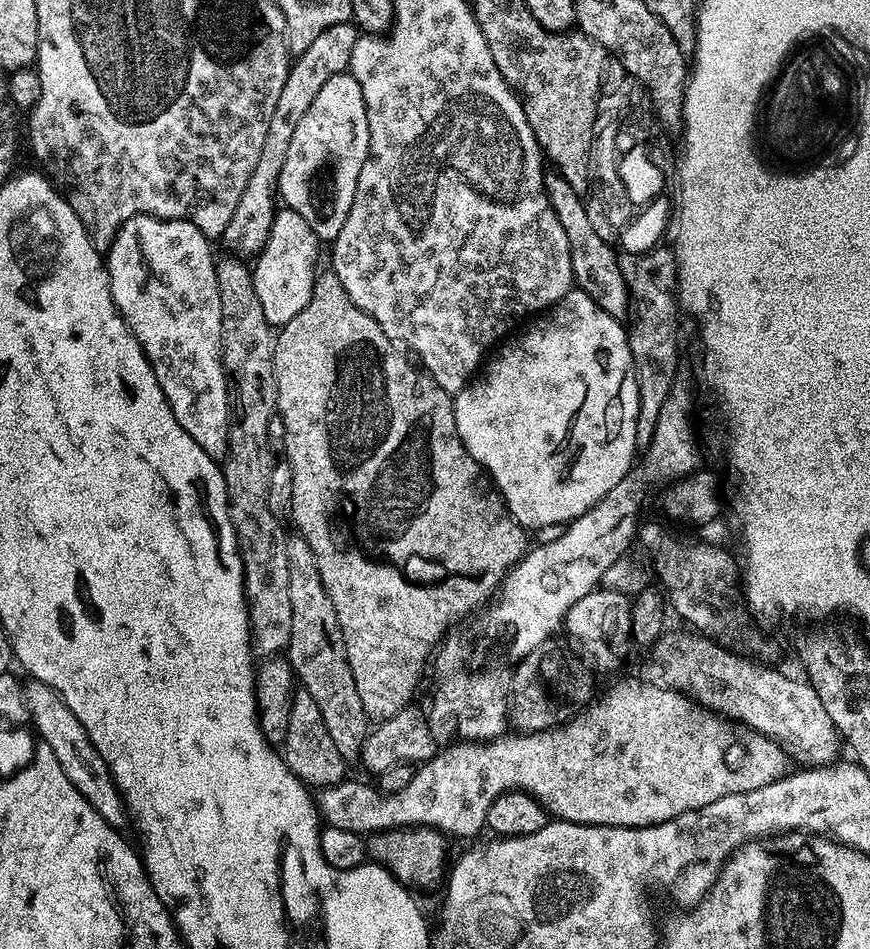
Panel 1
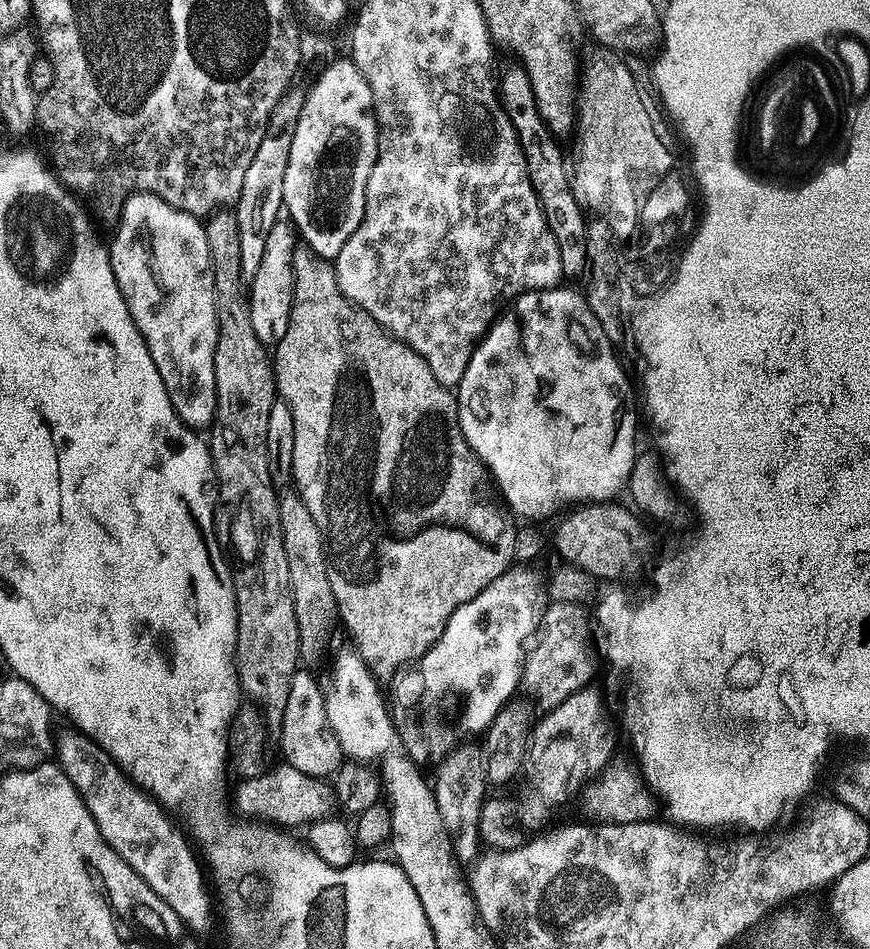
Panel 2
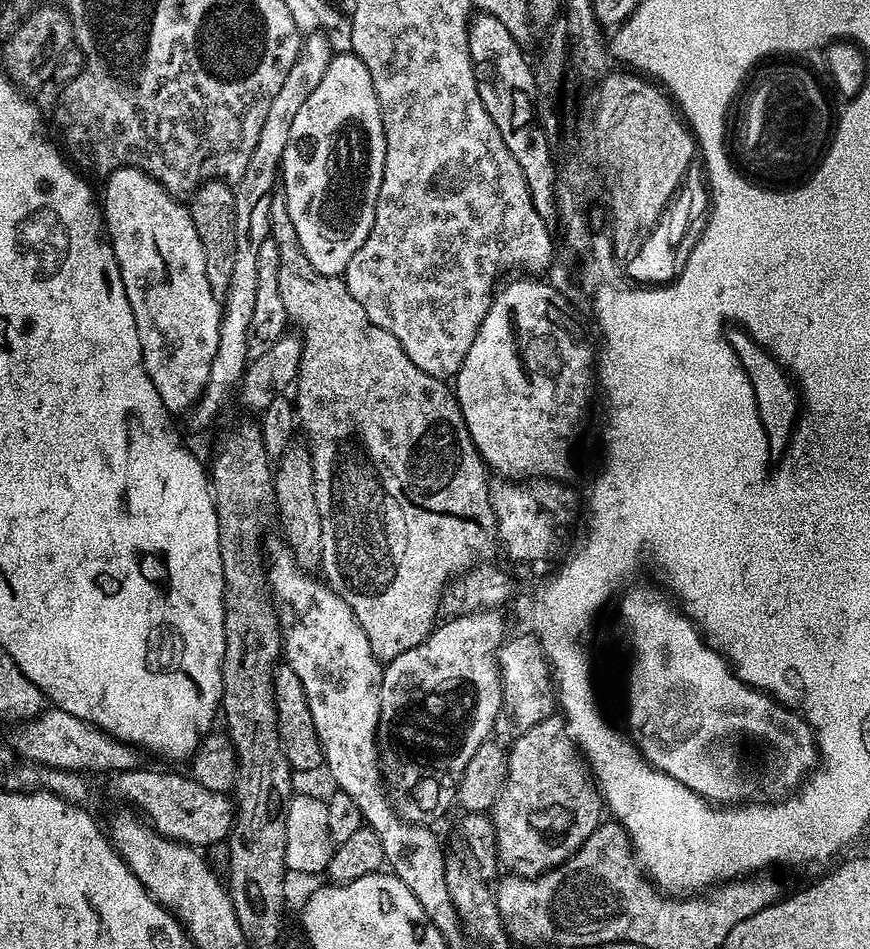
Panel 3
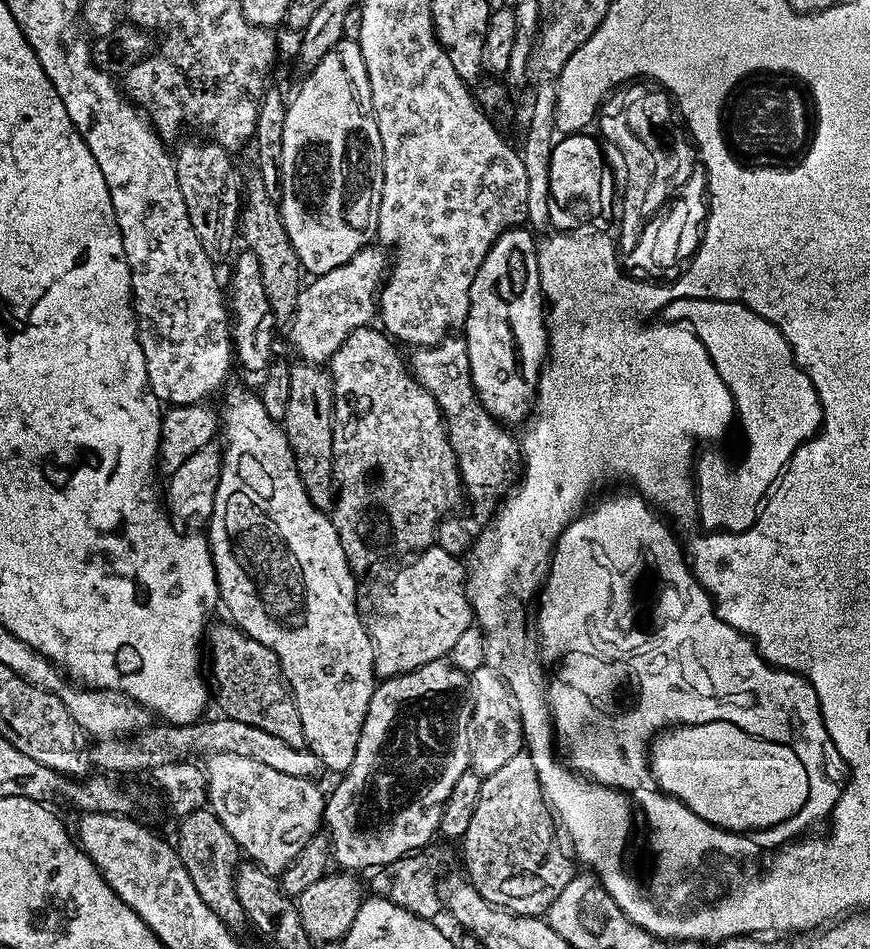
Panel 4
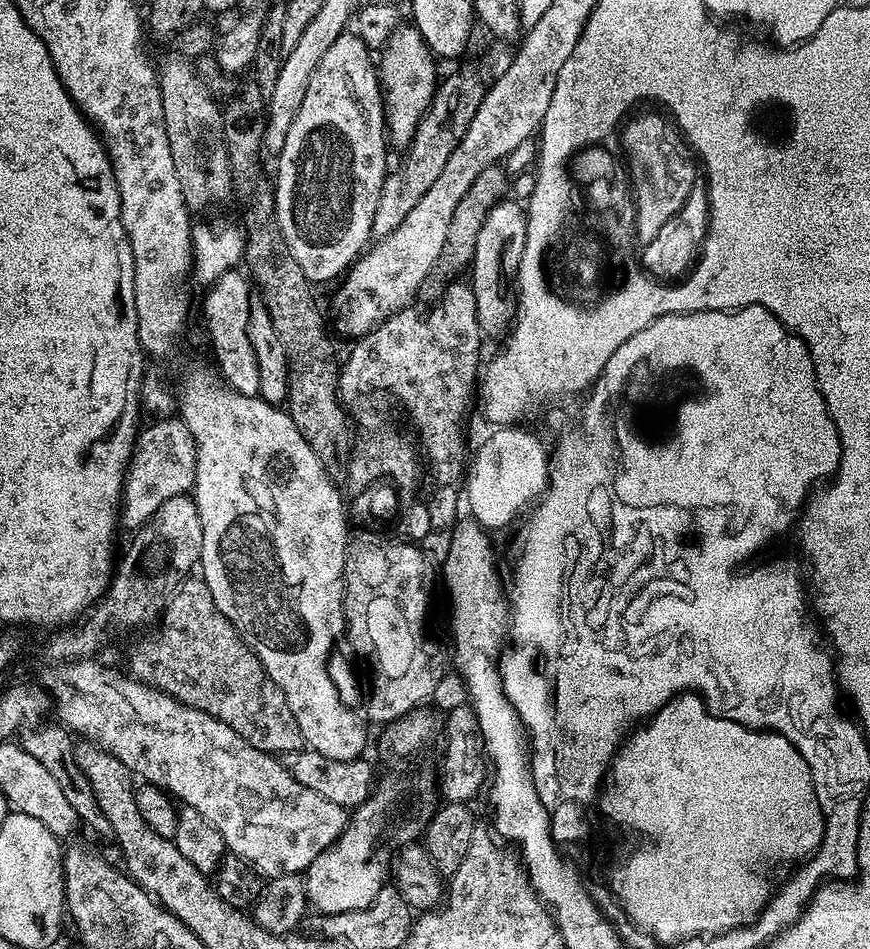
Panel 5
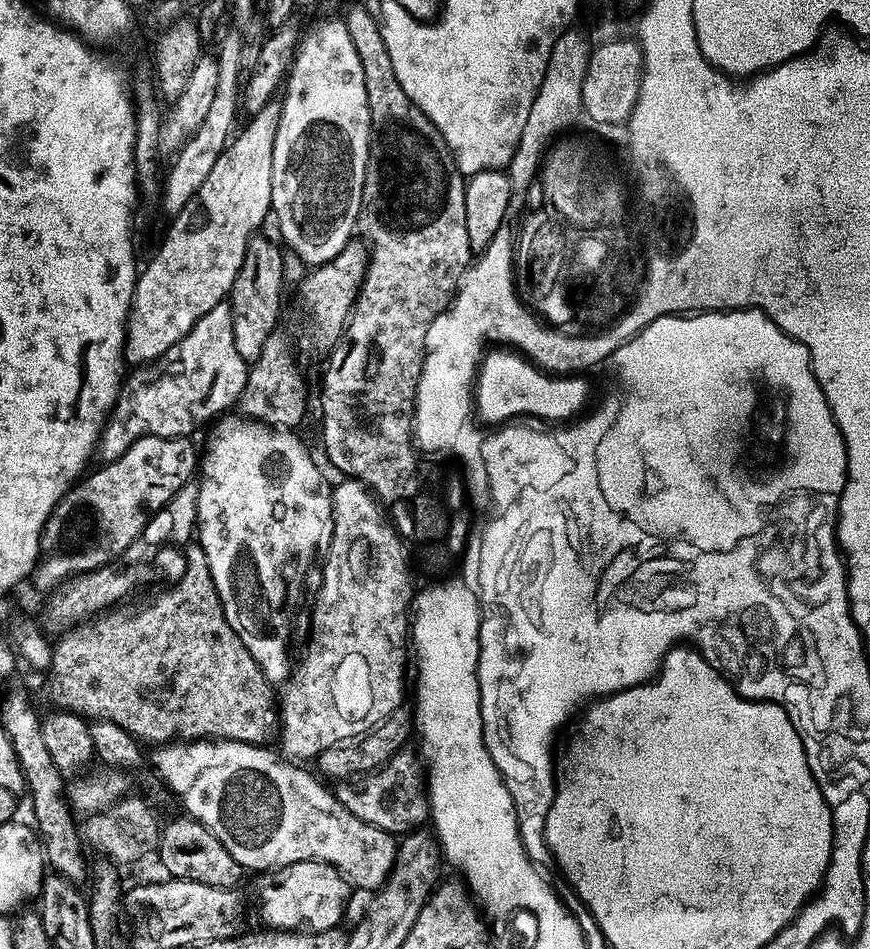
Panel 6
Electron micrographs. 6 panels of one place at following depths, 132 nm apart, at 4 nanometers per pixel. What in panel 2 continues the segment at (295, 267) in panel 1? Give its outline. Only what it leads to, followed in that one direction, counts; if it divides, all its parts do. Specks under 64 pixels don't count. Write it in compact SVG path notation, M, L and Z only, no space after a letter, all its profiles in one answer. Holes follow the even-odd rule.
M288 222L276 223L270 234L266 234L266 250L262 250L262 263L258 266L258 274L254 274L250 282L248 292L250 322L254 322L254 334L258 334L258 338L265 346L275 346L290 326L294 286L292 263L297 247L298 233L295 227Z

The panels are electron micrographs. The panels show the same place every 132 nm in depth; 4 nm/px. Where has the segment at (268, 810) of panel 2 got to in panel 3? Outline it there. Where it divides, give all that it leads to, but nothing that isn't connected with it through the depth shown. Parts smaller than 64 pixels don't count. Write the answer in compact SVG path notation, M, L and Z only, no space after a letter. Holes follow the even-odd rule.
M139 766L115 773L116 792L147 823L166 838L191 844L197 849L207 849L207 844L227 841L234 819L234 800L231 795L211 792L193 780L191 775L180 772L159 772L156 768Z

